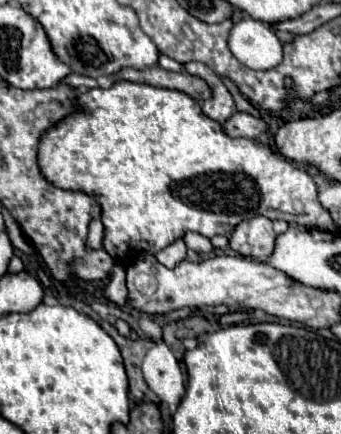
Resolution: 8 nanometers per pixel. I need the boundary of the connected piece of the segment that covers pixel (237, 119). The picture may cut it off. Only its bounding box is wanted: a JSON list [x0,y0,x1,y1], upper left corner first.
[222,112,268,138]

